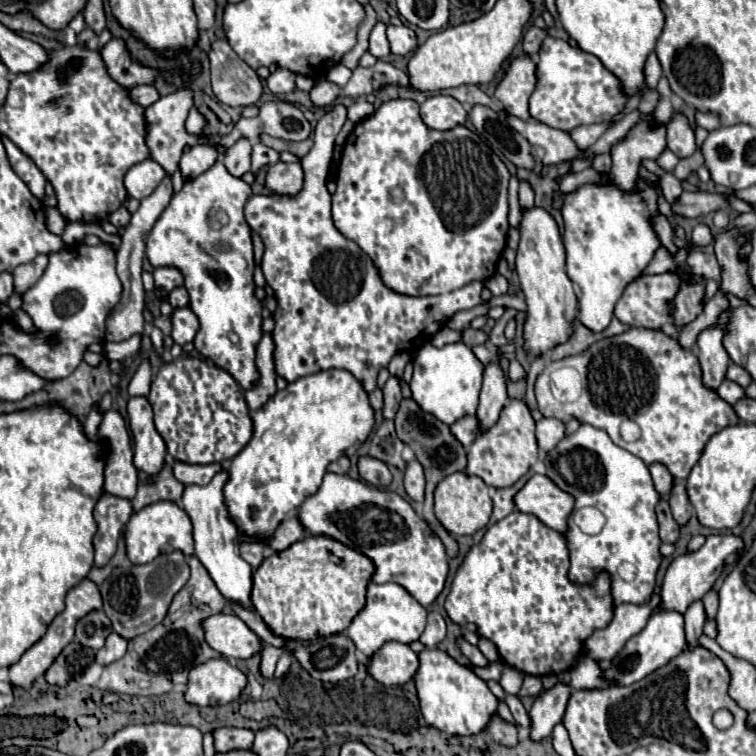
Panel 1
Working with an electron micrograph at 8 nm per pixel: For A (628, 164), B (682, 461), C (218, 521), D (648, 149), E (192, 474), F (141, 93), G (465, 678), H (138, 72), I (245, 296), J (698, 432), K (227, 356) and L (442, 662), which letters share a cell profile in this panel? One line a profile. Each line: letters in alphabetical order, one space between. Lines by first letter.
A D
B J
C
E
F
G L
H
I K

